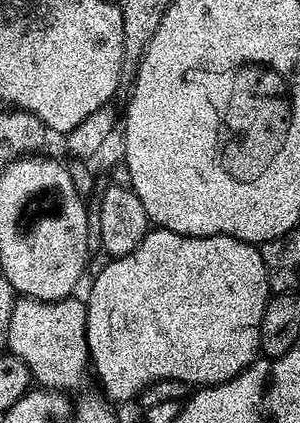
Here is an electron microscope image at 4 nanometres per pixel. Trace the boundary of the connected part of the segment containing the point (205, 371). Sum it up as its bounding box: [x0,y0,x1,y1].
[85,229,273,404]

